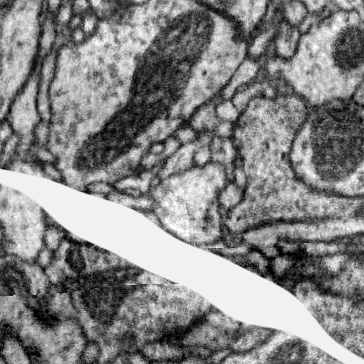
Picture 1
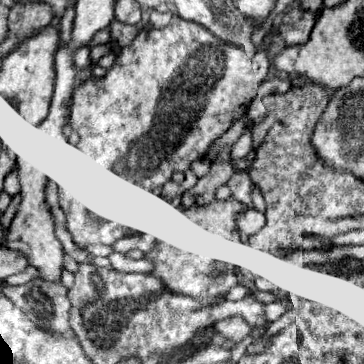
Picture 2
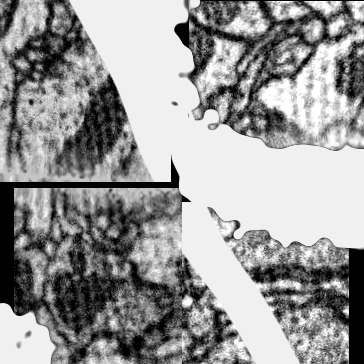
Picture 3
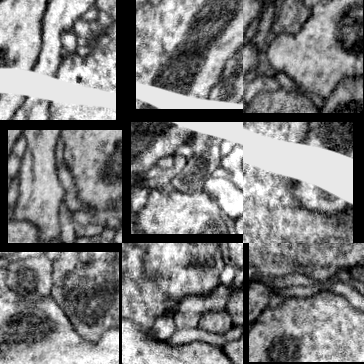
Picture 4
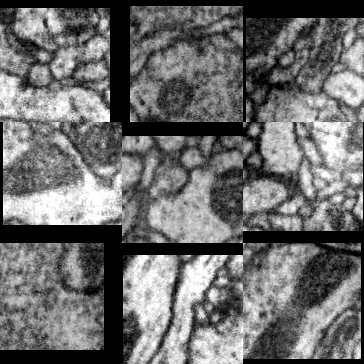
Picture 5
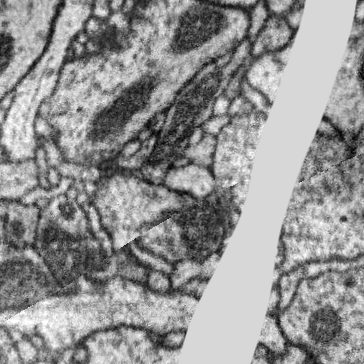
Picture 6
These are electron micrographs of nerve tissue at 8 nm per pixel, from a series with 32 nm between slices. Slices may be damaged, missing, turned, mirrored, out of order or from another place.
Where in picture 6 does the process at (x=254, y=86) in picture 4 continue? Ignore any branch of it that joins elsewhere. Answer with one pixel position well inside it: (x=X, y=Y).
(x=240, y=107)

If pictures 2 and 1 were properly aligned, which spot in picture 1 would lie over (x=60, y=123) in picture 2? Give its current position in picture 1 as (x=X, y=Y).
(x=37, y=95)

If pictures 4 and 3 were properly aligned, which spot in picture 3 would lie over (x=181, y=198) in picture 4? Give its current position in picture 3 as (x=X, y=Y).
(x=154, y=225)

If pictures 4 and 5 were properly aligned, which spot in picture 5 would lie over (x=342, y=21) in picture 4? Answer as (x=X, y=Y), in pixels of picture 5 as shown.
(x=220, y=188)

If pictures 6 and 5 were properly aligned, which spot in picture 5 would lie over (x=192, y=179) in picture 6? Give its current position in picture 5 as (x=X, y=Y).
(x=345, y=85)

